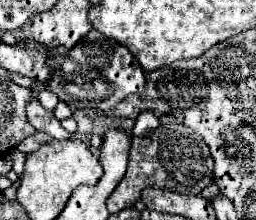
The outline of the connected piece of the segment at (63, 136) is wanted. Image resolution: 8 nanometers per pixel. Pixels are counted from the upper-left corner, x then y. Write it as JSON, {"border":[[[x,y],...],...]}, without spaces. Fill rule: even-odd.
{"border":[[[33,94],[33,100],[31,104],[27,106],[27,118],[29,118],[29,124],[35,128],[35,130],[41,130],[41,132],[47,132],[49,136],[53,136],[55,140],[67,140],[71,138],[71,134],[61,126],[61,122],[53,116],[51,110],[45,110],[39,100],[37,100],[37,94]]]}

